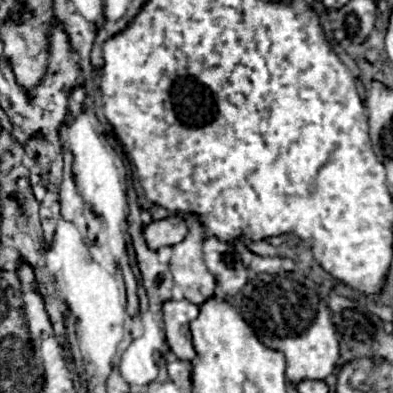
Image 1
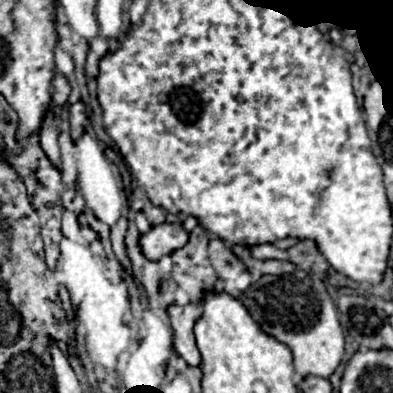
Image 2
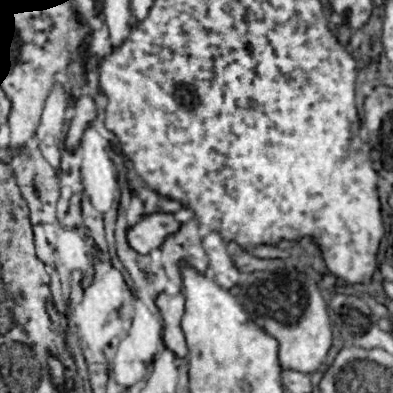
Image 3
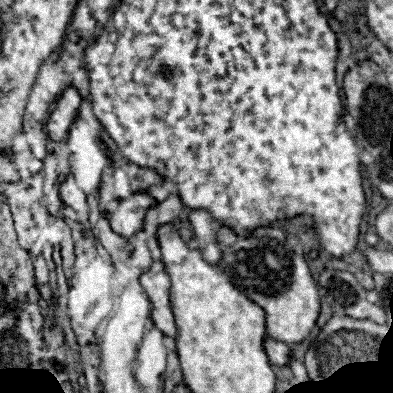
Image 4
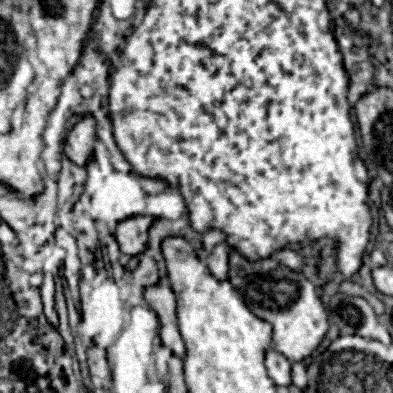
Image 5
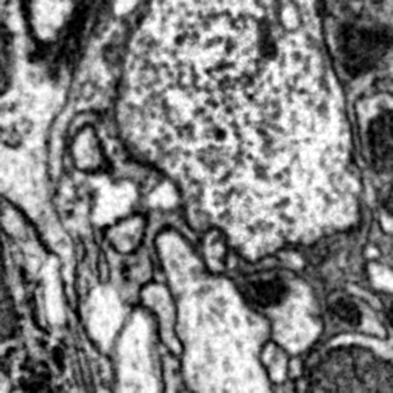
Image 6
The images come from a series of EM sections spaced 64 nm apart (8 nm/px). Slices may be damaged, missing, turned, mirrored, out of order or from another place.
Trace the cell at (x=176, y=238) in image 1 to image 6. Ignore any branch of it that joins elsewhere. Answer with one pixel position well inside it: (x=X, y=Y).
(x=126, y=236)

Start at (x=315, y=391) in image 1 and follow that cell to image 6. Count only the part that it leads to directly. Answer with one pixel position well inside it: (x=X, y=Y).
(x=274, y=359)

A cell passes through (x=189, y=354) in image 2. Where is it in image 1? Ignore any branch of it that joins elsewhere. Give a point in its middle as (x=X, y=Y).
(x=178, y=314)

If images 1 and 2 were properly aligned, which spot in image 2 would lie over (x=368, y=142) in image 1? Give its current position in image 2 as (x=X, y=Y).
(x=368, y=139)

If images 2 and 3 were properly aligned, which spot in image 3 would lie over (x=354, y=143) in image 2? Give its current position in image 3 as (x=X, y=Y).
(x=354, y=145)

